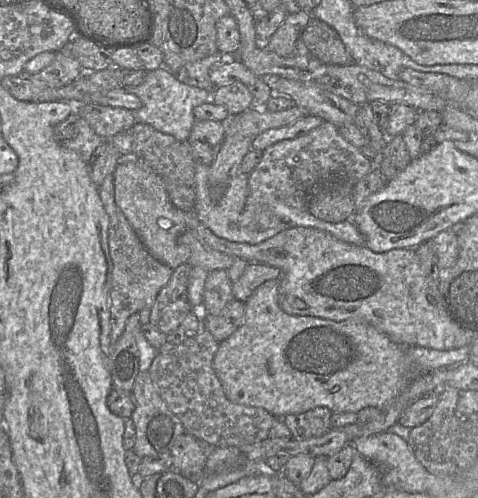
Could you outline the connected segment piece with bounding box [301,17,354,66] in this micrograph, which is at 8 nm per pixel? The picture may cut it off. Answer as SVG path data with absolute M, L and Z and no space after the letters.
M311 17L302 32L301 41L311 56L325 64L340 66L354 64L337 31L317 18Z

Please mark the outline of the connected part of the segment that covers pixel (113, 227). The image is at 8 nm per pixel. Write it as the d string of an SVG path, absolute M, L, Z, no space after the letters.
M108 175L98 188L103 207L109 216L108 245L113 264L110 289L111 346L122 336L128 318L135 312L151 309L159 291L169 282L173 270L156 260L144 247L115 203L114 176Z

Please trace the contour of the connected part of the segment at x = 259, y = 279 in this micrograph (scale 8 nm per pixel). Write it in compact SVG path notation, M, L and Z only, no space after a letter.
M248 264L243 275L232 283L235 300L245 302L263 283L280 278L281 271L264 264Z

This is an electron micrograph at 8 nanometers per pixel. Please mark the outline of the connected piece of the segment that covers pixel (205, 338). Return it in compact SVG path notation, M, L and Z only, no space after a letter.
M204 329L175 348L158 353L149 374L169 409L179 418L185 432L211 447L242 447L257 444L269 438L277 417L263 408L231 402L213 369L214 355L219 343Z

